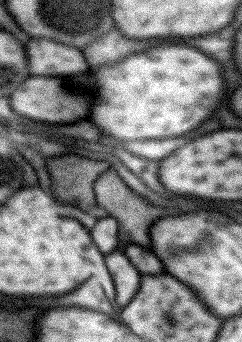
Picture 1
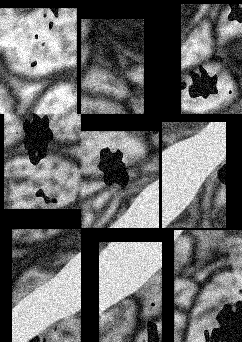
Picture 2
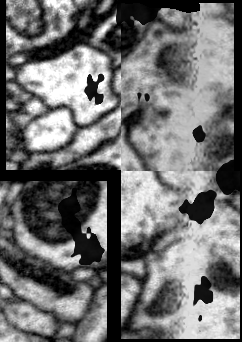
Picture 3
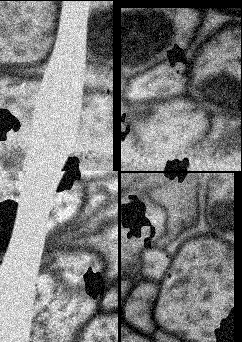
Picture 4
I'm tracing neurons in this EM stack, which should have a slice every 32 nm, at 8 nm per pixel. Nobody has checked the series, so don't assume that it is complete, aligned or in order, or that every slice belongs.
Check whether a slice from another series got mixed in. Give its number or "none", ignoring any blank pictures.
3

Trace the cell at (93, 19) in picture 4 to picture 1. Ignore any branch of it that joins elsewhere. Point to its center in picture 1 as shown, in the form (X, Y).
(68, 1)

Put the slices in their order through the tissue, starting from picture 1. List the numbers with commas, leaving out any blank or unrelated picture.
1, 4, 2

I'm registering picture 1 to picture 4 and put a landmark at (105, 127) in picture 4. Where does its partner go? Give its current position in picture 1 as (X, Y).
(110, 101)

